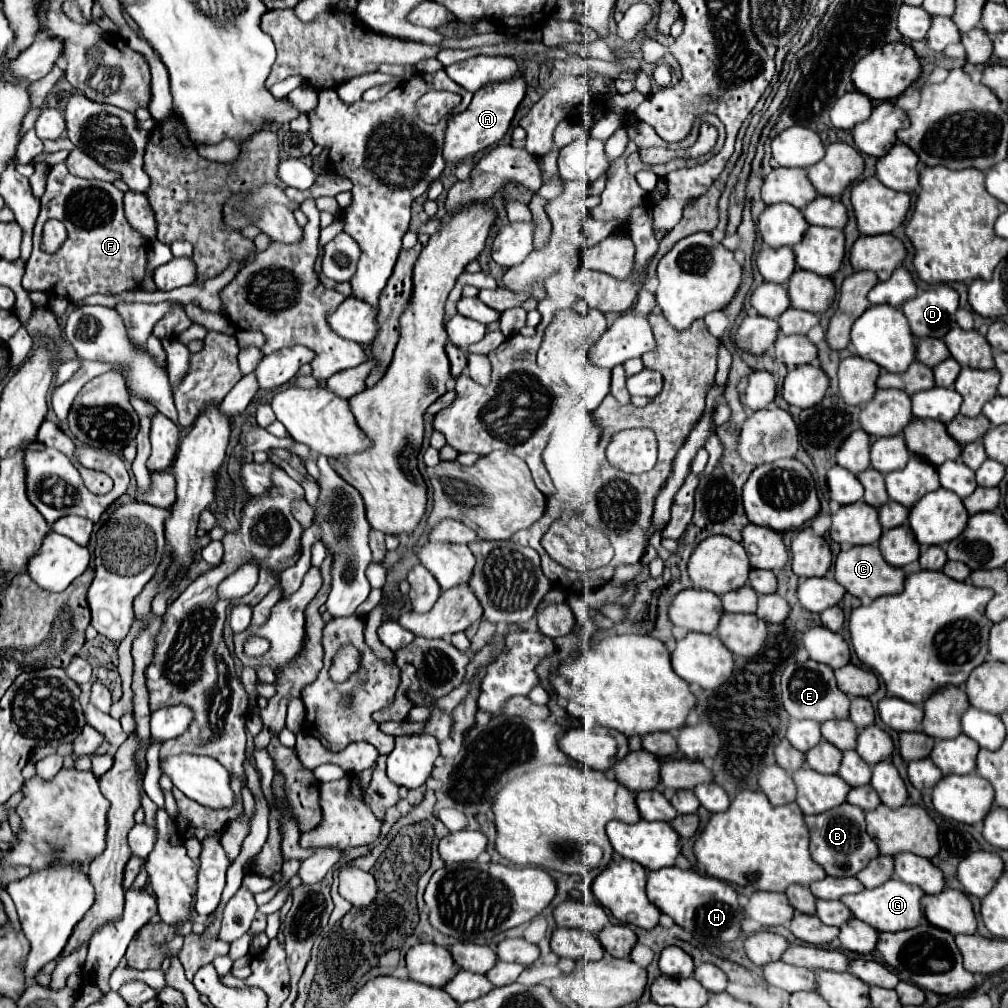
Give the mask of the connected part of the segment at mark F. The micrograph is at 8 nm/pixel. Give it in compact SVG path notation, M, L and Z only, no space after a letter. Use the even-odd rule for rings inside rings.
M54 165L48 175L46 191L42 195L42 211L34 225L34 249L26 263L22 287L26 291L54 291L66 297L74 307L94 293L124 293L140 289L146 275L146 241L134 231L122 207L124 193L106 181L92 181L74 177L64 165ZM46 219L60 219L66 225L68 239L58 253L48 255L40 251L42 225Z

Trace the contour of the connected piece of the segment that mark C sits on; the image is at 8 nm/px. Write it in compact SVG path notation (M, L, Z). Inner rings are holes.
M858 545L848 551L840 551L840 555L836 557L836 563L834 563L834 577L854 597L876 599L882 595L900 593L904 589L906 573L904 573L904 569L896 569L896 567L888 565L876 545Z

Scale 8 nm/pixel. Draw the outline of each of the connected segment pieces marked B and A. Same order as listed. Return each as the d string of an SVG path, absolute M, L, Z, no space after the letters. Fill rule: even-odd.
M842 803L836 809L824 811L820 815L808 815L804 819L810 829L810 857L818 865L822 865L826 869L826 873L832 877L854 877L872 859L876 859L880 855L878 845L866 833L864 811L856 805Z
M518 75L512 83L494 83L492 87L484 87L484 91L478 91L468 105L466 111L450 117L448 121L448 131L446 131L446 141L444 141L444 159L448 163L458 163L462 159L474 157L478 151L498 143L504 133L510 127L510 121L516 113L516 107L524 99L526 93L526 83L522 75Z

